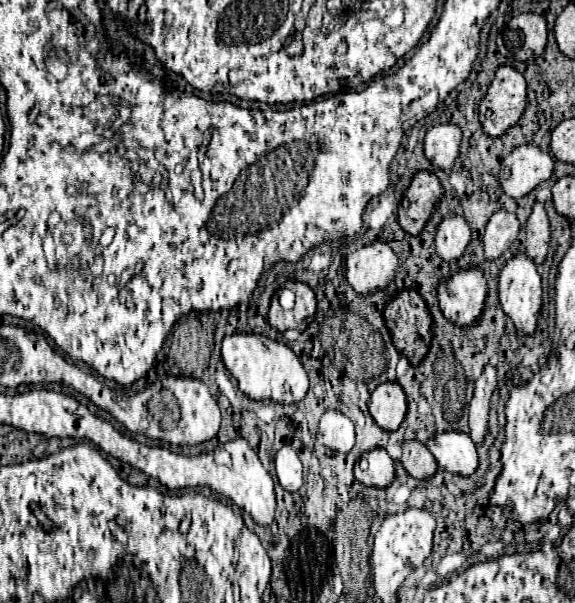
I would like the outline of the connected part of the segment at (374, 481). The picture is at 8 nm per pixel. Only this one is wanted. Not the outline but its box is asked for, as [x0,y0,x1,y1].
[355,448,395,488]

